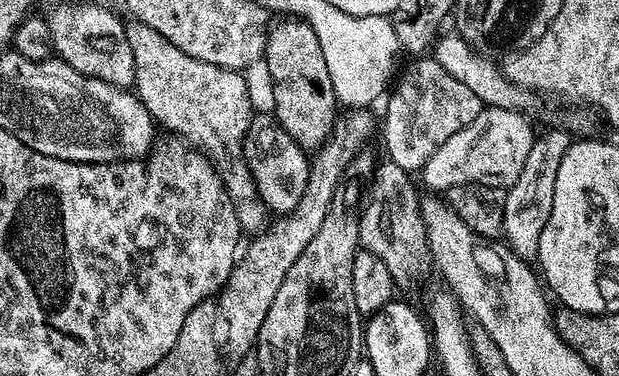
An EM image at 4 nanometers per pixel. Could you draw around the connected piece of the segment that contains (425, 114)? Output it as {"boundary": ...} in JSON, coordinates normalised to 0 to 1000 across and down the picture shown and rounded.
{"boundary":[[[700,152],[679,157],[683,160],[664,170],[637,223],[627,255],[630,263],[619,332],[627,431],[662,460],[679,457],[696,407],[703,407],[703,396],[709,396],[730,356],[753,340],[780,290],[774,258],[754,226],[722,194],[706,160]]]}

